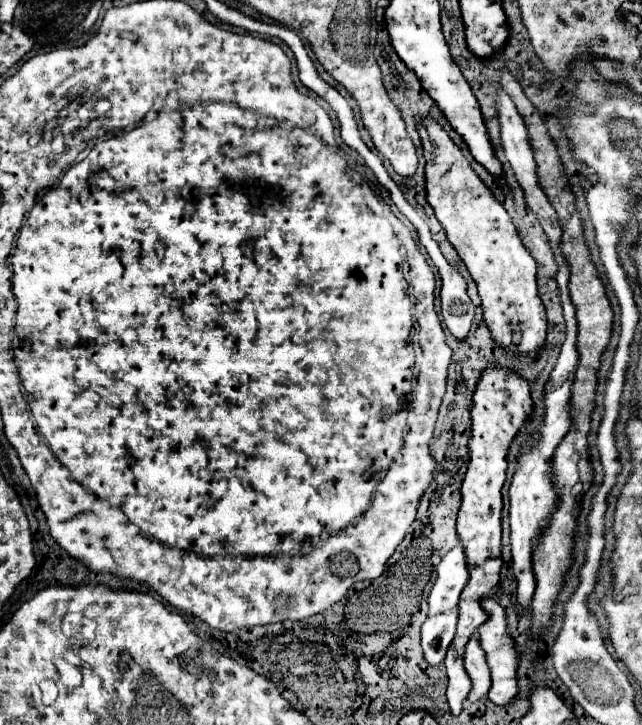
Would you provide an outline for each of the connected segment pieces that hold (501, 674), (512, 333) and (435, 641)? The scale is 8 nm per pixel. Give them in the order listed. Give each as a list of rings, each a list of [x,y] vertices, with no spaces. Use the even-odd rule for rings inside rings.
[[[482,598],[480,606],[484,608],[484,612],[488,614],[488,620],[478,628],[480,634],[480,646],[486,652],[486,662],[490,668],[490,678],[492,678],[492,686],[488,690],[488,698],[498,704],[504,706],[508,704],[516,692],[518,692],[518,684],[516,684],[516,668],[518,668],[518,652],[514,648],[514,640],[510,638],[508,630],[506,630],[506,612],[504,608],[494,600],[494,598]]]
[[[422,118],[418,134],[426,158],[426,200],[446,230],[448,242],[456,248],[472,280],[478,284],[484,322],[492,338],[506,350],[536,356],[546,340],[546,312],[536,290],[534,258],[524,248],[506,208],[478,178],[448,132],[436,120]]]
[[[458,610],[428,618],[422,626],[422,650],[430,666],[442,666],[446,650],[456,634]]]

